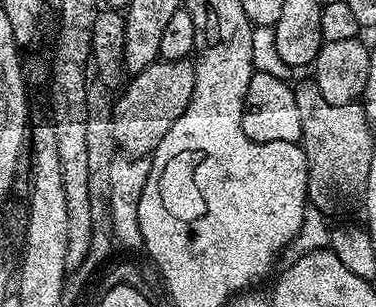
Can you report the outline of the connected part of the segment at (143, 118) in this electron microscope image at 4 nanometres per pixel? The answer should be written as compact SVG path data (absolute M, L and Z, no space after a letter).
M158 59L132 76L114 100L113 135L116 146L130 157L146 158L154 154L165 133L173 127L173 122L188 108L195 84L195 67L187 59Z

